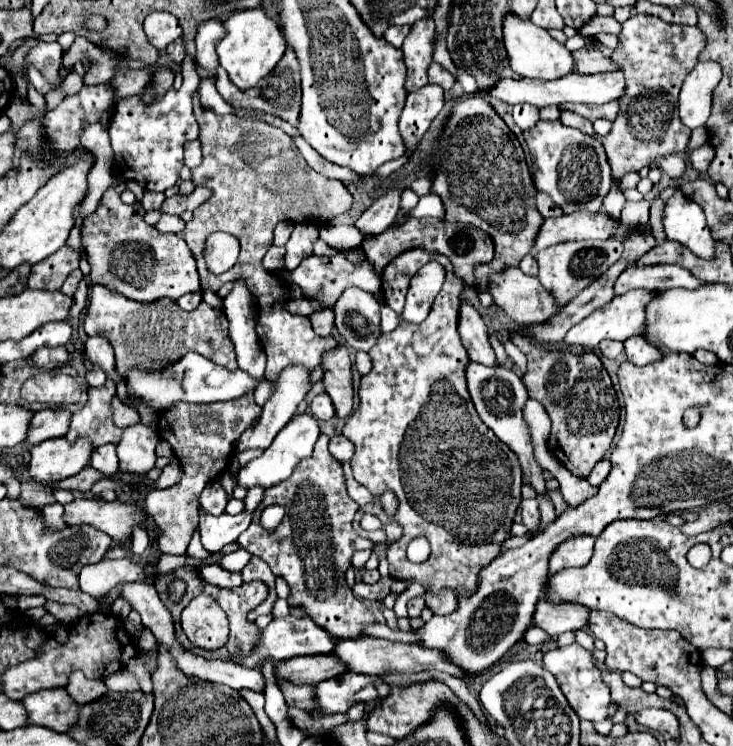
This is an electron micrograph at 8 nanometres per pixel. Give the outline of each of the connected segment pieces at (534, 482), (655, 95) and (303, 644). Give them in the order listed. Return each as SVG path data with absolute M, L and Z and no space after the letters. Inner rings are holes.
M471 361L465 367L465 377L467 377L467 389L471 395L471 401L479 413L481 421L497 435L497 439L501 439L513 453L517 453L521 469L523 469L523 479L527 479L527 485L531 485L537 491L537 495L547 495L541 467L539 467L539 463L535 463L529 427L521 413L529 395L527 395L523 381L519 379L519 375L515 375L507 367L487 367L487 365Z
M637 13L623 23L619 45L611 59L621 65L627 89L621 97L621 113L613 121L611 133L599 137L605 145L615 185L629 171L639 171L641 167L651 165L671 153L687 151L691 129L679 121L675 105L683 79L689 71L693 71L705 43L707 39L699 27L665 23L655 15ZM661 103L667 105L661 107Z
M289 613L287 617L273 619L265 627L265 631L259 637L259 643L255 645L255 649L251 651L249 657L229 657L229 659L239 665L245 665L245 667L261 667L267 657L273 657L275 661L287 661L287 659L299 657L299 655L327 655L327 653L331 653L331 647L335 647L335 637L331 637L327 631L323 631L323 627L319 627L317 623L311 623L311 619L307 619L307 617L297 617L297 615Z

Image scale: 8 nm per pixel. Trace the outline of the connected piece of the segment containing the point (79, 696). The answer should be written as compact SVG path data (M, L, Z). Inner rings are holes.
M73 671L69 677L69 685L67 691L71 693L71 697L79 703L79 705L87 705L93 703L95 699L107 695L107 685L103 681L95 681L95 679L87 679L83 675L83 671Z

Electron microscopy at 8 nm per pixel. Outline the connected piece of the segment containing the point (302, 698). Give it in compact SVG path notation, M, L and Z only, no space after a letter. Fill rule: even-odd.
M277 679L281 693L289 707L301 707L303 711L311 711L315 707L315 687L313 685L295 685L289 679Z

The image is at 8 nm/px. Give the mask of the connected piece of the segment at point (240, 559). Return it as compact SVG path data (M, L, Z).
M237 549L233 553L223 555L220 566L227 571L241 571L249 561L249 553L245 549Z

